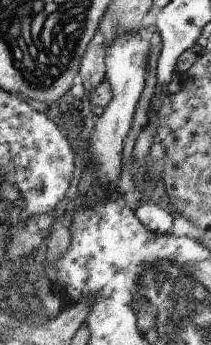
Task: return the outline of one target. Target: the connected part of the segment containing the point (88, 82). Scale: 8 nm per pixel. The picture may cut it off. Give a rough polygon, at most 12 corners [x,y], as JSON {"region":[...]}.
{"region":[[90,42],[80,74],[85,94],[105,80],[107,45]]}

